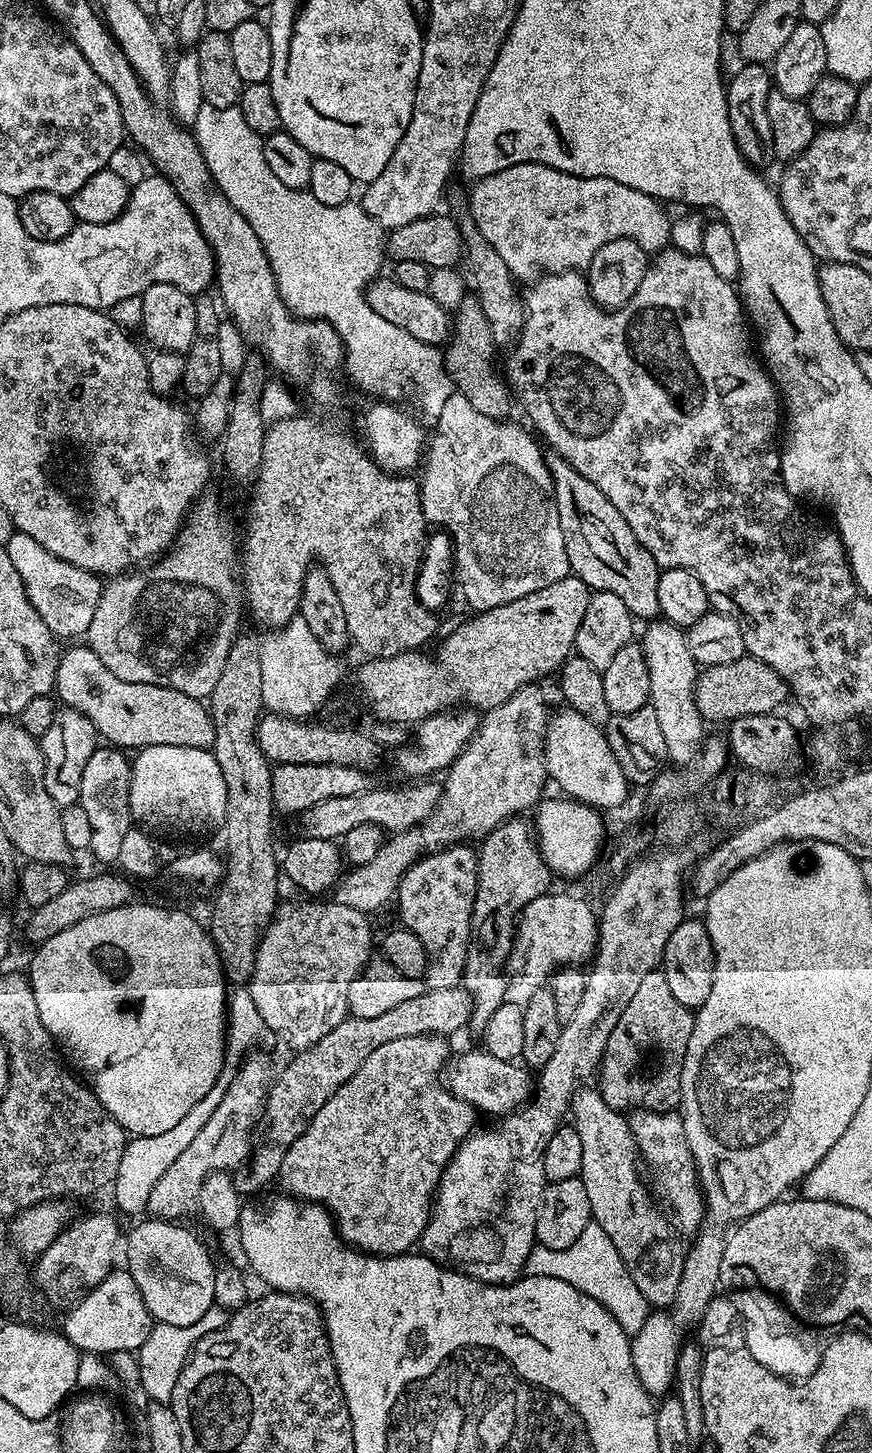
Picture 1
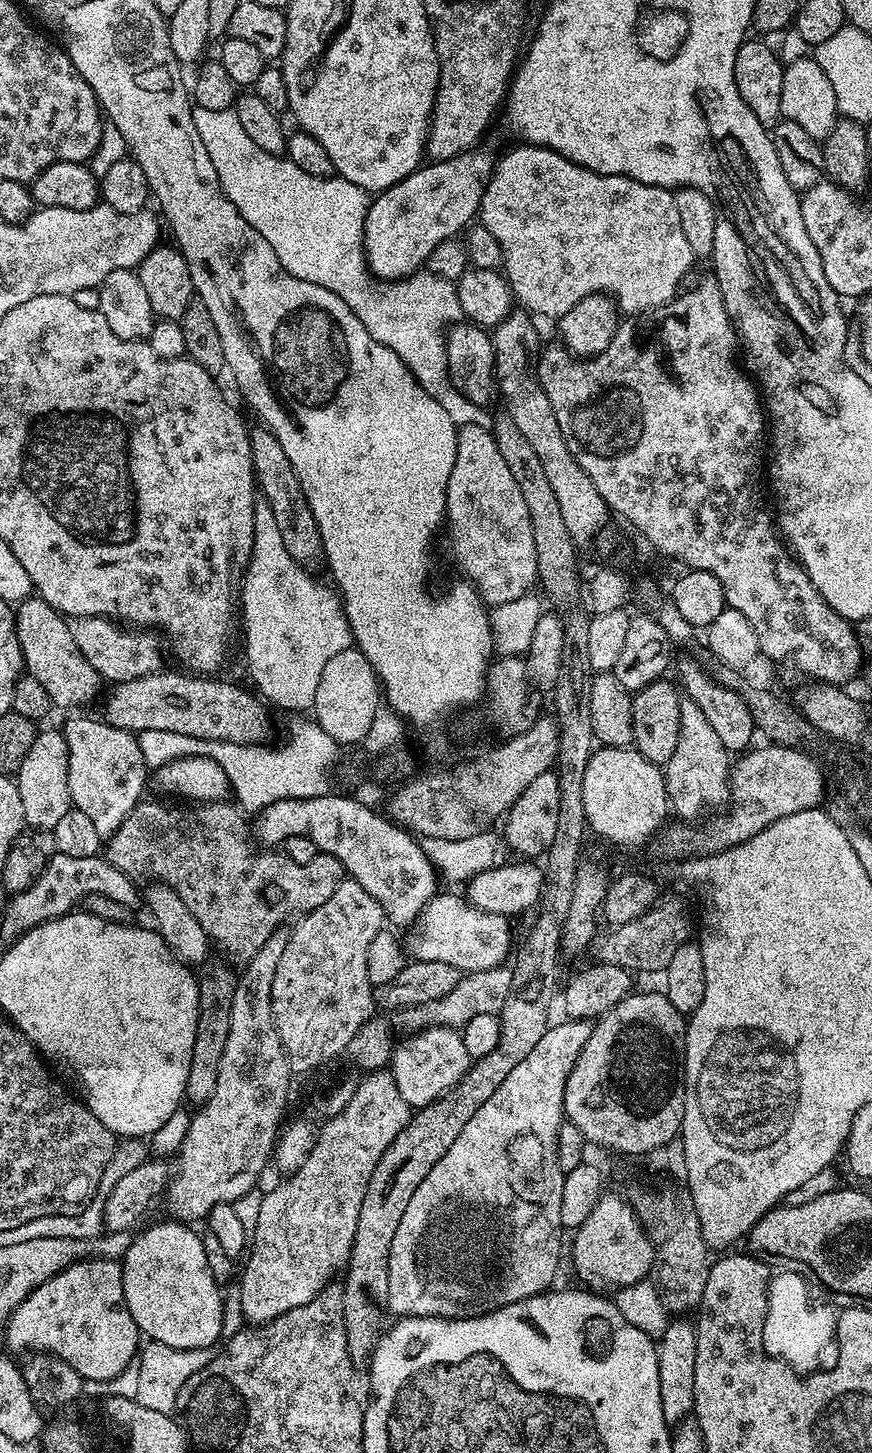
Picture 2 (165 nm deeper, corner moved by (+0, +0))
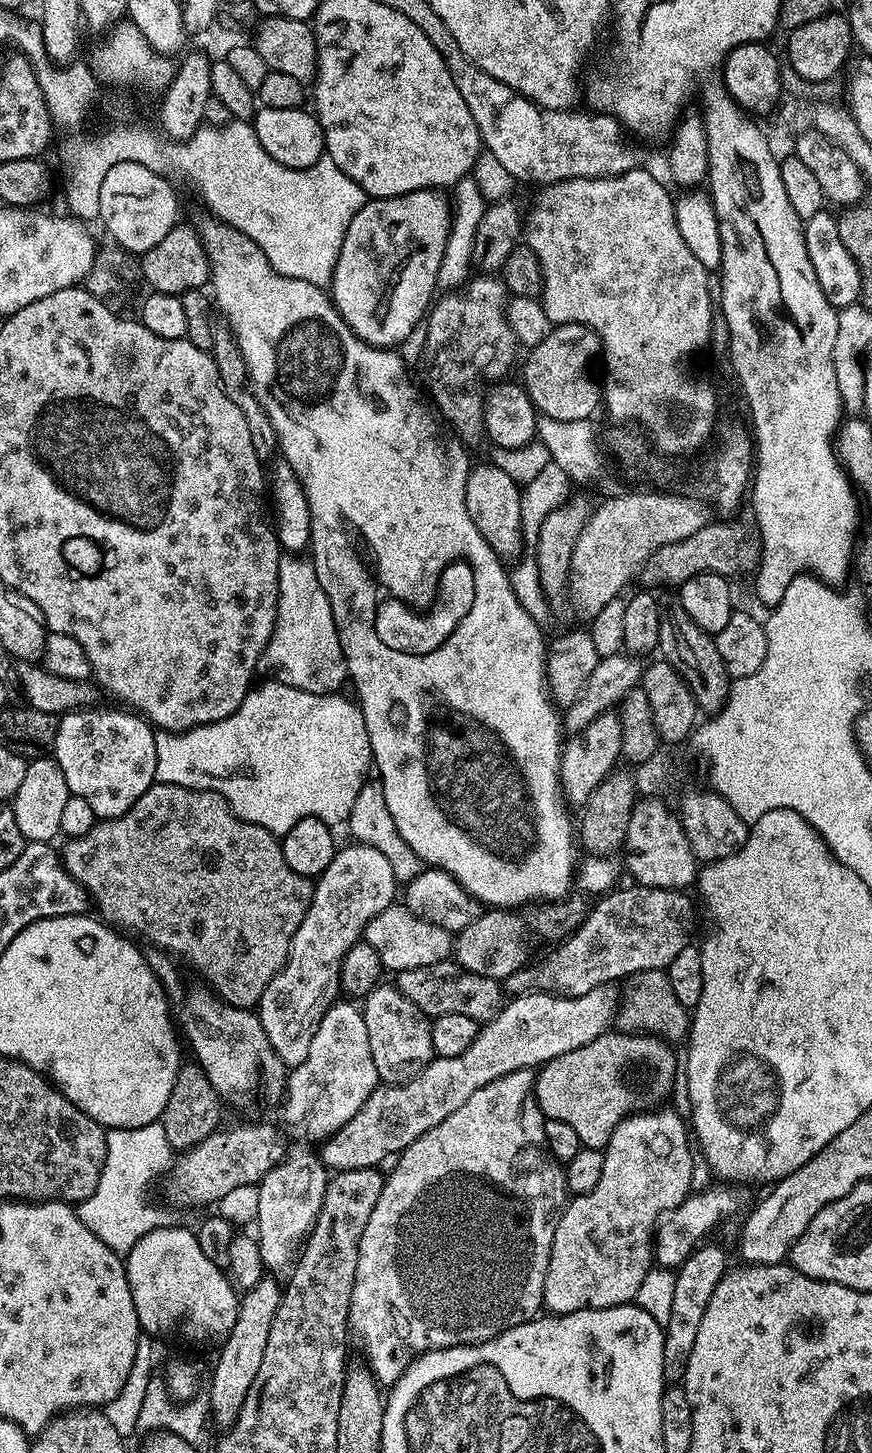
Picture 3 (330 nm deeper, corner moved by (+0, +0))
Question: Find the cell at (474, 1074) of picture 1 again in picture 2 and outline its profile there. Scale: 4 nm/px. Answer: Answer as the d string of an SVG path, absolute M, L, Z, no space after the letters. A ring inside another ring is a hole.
M422 1028L405 1035L392 1050L390 1071L398 1086L398 1094L406 1098L413 1110L441 1100L452 1088L459 1085L470 1067L470 1057L455 1028Z

